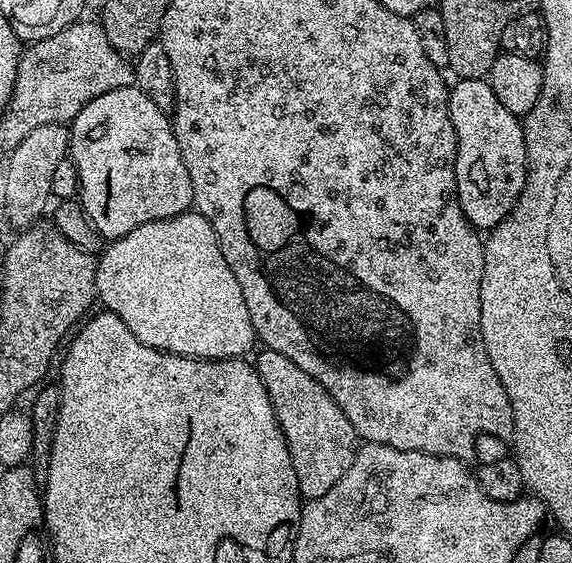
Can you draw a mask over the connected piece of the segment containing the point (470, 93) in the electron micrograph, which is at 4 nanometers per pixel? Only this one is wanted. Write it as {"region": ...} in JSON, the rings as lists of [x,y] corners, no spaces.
{"region":[[[458,79],[449,88],[450,116],[456,129],[458,200],[473,227],[500,225],[516,205],[526,184],[523,120],[508,113],[486,79]]]}

